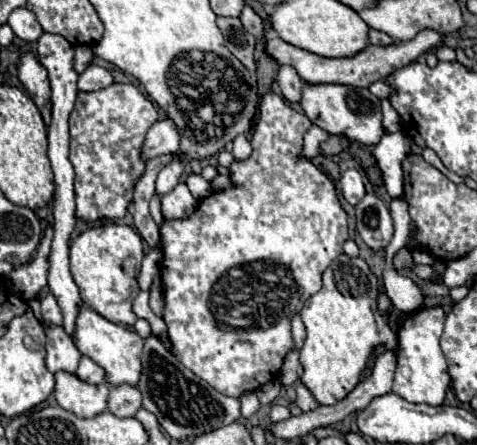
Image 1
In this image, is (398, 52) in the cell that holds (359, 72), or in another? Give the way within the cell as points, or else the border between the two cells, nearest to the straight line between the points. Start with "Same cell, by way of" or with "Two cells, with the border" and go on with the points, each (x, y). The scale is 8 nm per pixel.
Same cell, by way of (359, 70)

